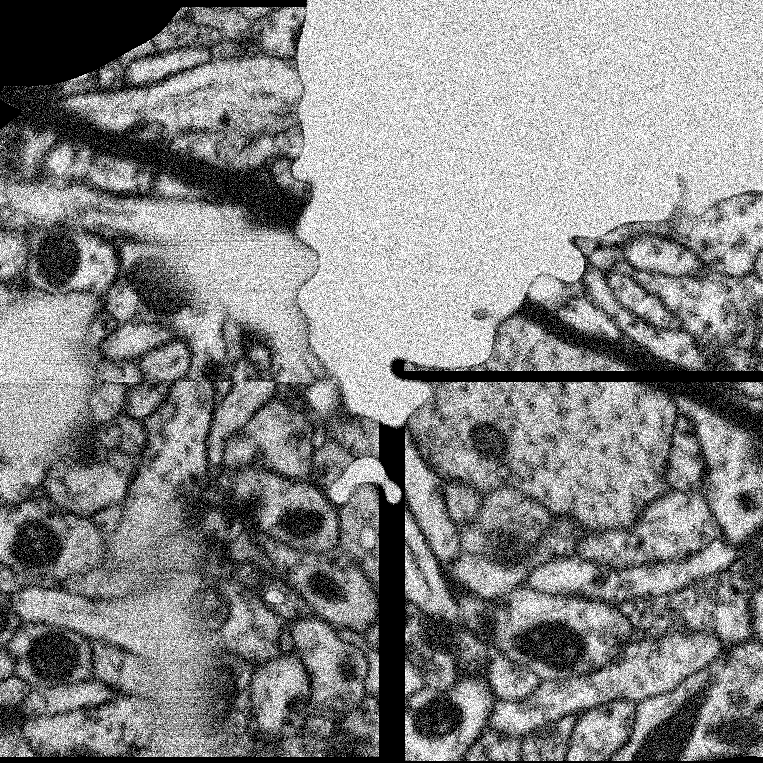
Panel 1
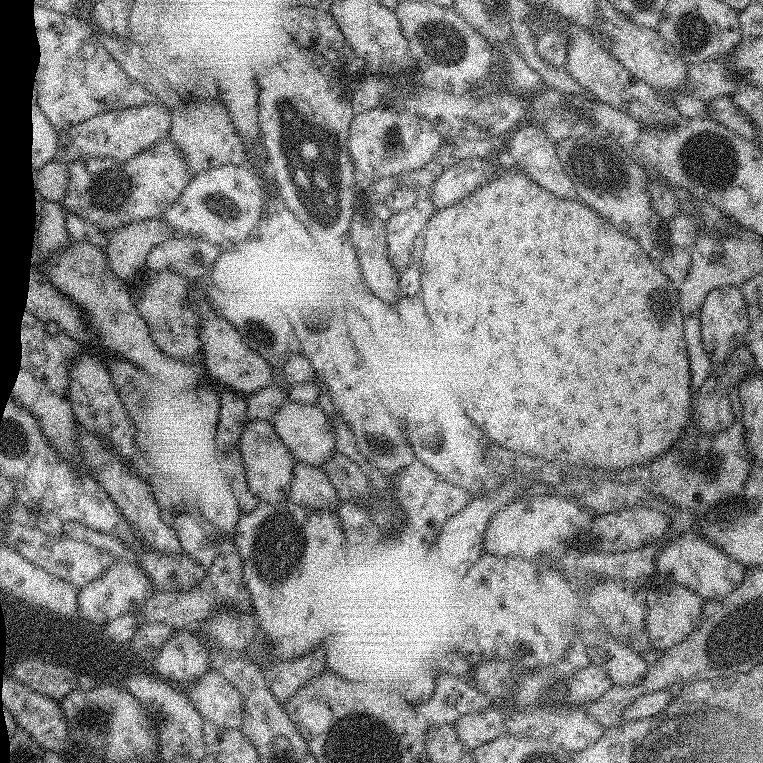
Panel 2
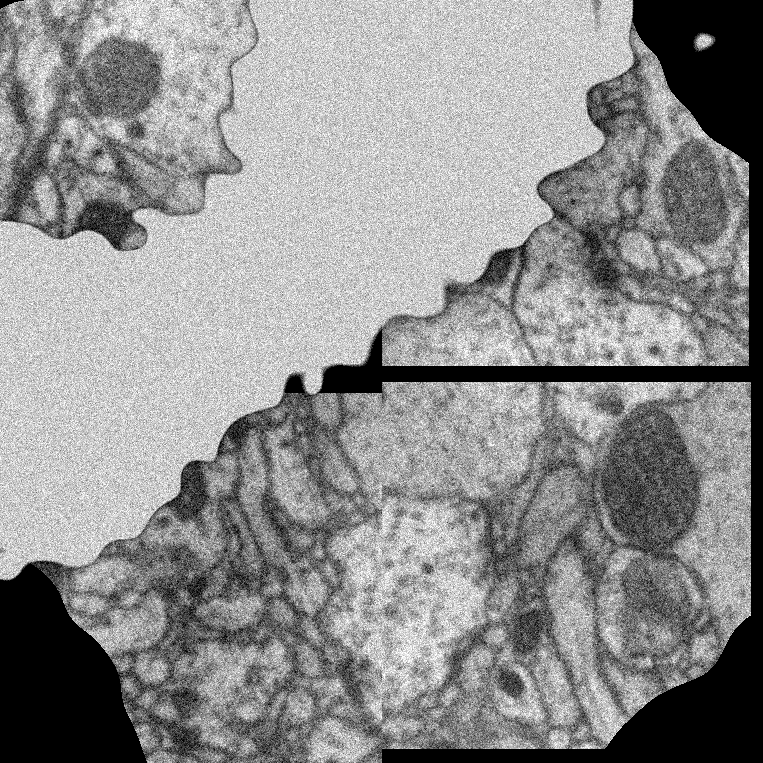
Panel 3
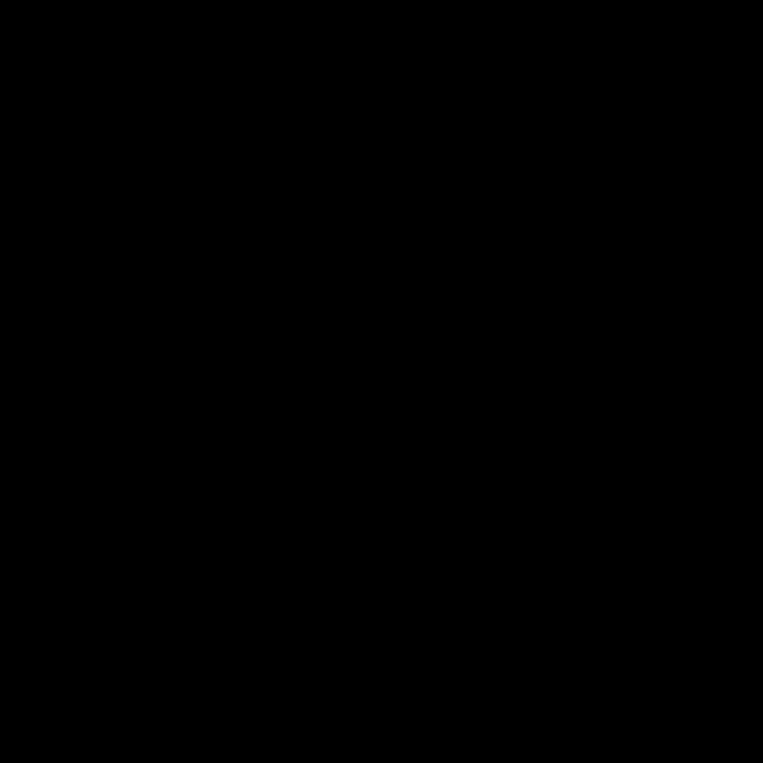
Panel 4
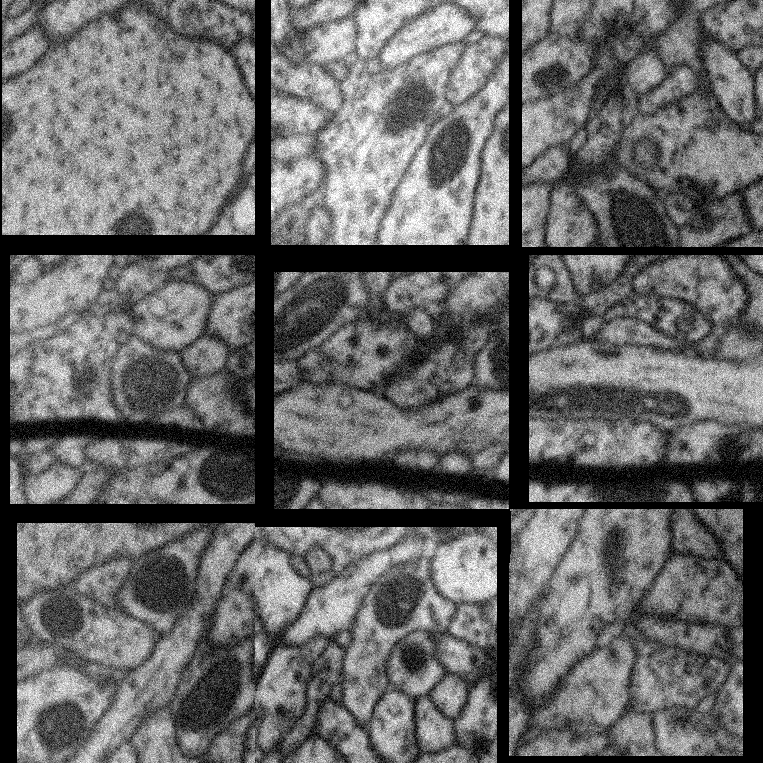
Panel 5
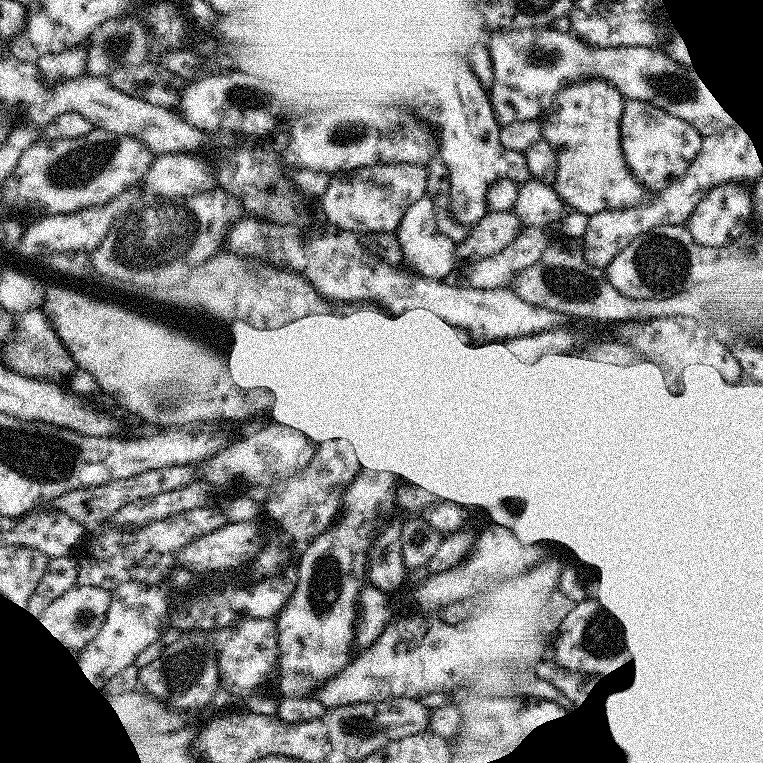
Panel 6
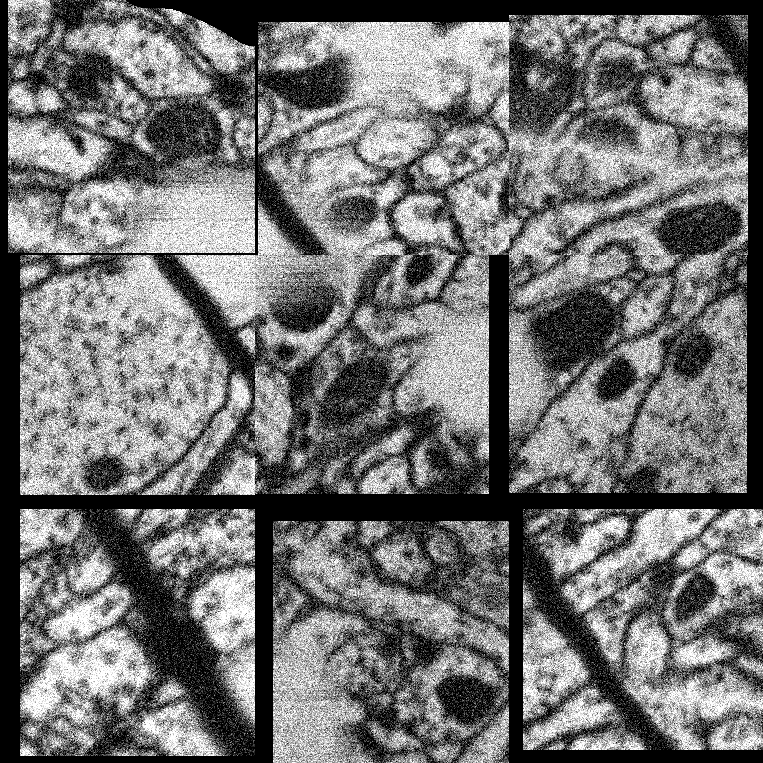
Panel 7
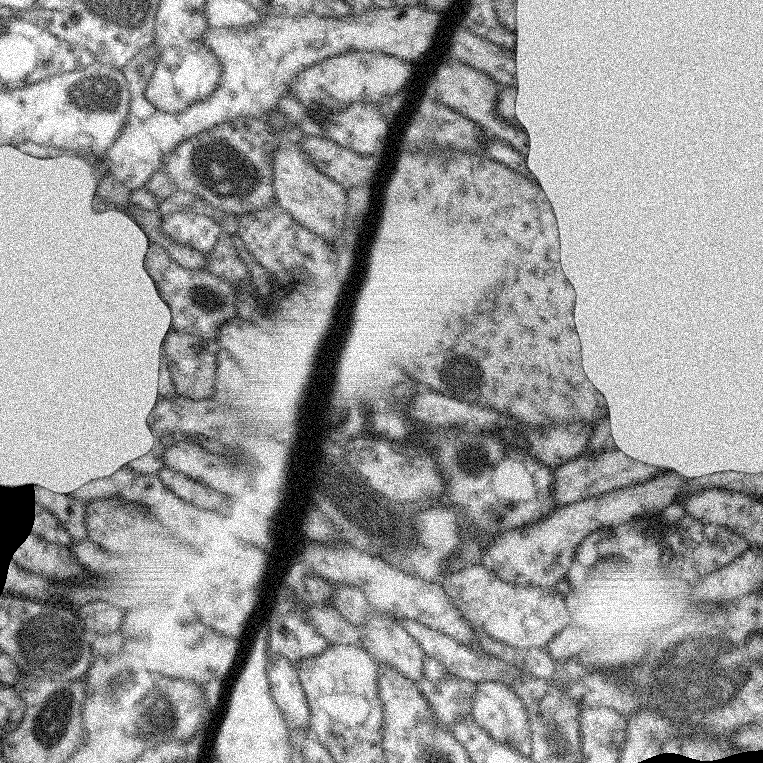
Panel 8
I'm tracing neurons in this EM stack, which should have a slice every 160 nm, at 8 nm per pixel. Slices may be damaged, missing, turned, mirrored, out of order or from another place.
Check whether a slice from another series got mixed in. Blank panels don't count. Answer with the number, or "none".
3

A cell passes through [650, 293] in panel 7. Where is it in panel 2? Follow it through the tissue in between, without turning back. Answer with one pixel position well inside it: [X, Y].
[721, 315]

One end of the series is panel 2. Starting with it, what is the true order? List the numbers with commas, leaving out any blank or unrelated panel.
2, 8, 7, 5, 1, 6

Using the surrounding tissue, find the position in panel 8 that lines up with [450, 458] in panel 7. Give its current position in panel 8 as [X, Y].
[306, 611]

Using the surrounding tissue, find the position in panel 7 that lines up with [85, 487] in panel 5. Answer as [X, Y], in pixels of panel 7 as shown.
[532, 232]

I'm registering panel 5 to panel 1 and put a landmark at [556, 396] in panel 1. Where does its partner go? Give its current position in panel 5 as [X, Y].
[62, 193]

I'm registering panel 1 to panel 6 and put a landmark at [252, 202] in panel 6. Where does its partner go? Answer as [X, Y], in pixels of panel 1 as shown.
[373, 510]

